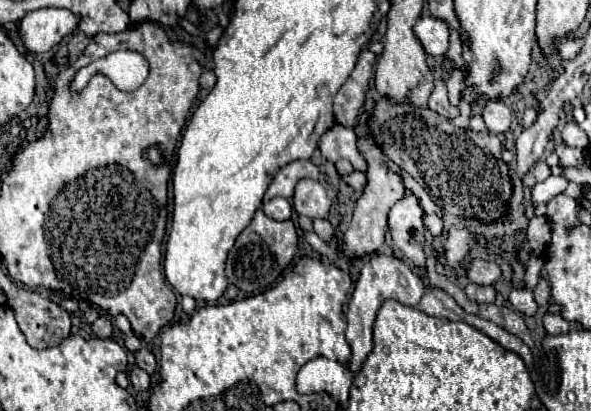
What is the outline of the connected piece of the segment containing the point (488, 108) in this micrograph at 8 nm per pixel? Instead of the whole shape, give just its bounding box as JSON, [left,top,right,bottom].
[483,99,511,133]

